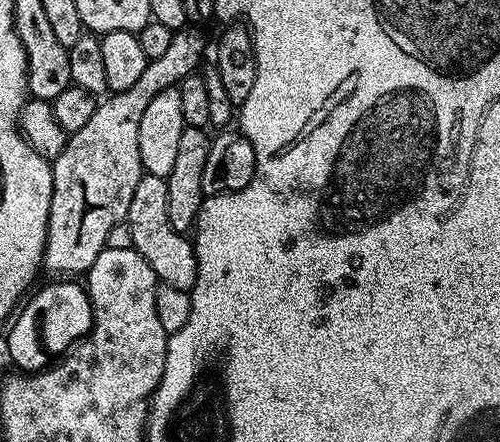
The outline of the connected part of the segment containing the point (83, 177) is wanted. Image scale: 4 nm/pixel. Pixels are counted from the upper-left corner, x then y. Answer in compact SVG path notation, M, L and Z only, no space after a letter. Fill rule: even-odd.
M175 32L172 47L160 59L147 61L144 75L132 87L107 96L88 124L69 134L64 151L52 163L54 186L44 258L47 270L60 273L56 275L85 274L96 263L96 255L106 248L108 231L125 222L128 203L132 203L136 183L140 183L144 172L138 138L140 119L160 91L175 88L202 61L202 37L190 32Z

